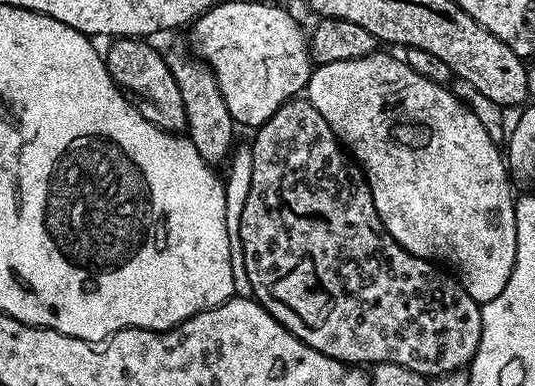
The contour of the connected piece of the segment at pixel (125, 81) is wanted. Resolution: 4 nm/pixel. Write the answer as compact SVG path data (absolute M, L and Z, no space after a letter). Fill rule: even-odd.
M119 37L112 43L115 44L105 51L107 71L120 91L136 100L144 99L147 102L138 104L141 117L145 117L145 121L163 128L164 131L186 132L185 101L181 101L181 89L177 89L177 81L173 81L173 73L169 69L164 52L162 50L159 52L151 44L154 42L143 37L137 39Z

